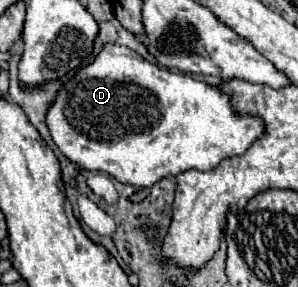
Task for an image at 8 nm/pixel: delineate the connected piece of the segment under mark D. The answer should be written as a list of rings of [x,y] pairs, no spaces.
[[[107,44],[93,64],[81,68],[77,76],[61,88],[53,108],[47,112],[47,126],[55,144],[71,162],[83,170],[107,172],[115,180],[137,188],[153,186],[165,176],[177,176],[191,168],[213,170],[221,160],[245,154],[265,132],[265,124],[259,116],[239,114],[231,106],[229,94],[221,92],[217,86],[151,64],[137,52],[117,44]]]

